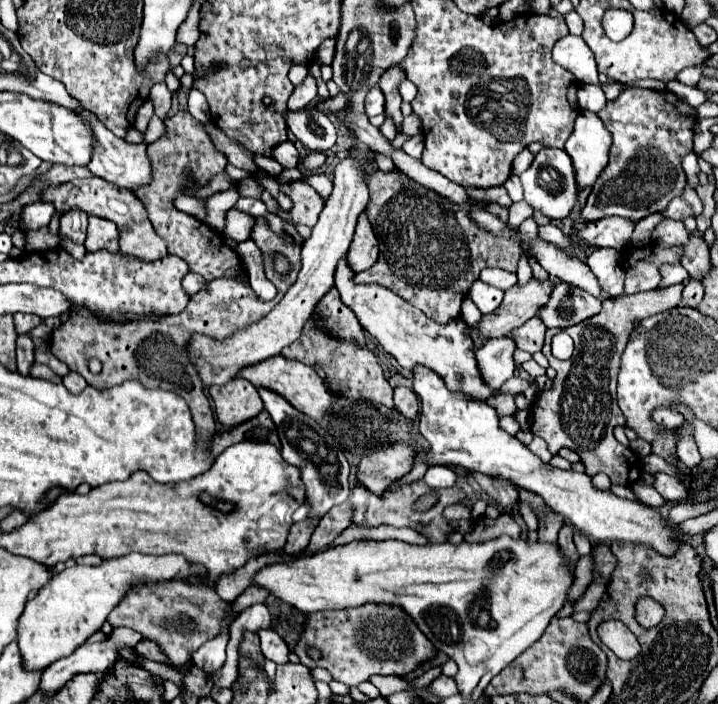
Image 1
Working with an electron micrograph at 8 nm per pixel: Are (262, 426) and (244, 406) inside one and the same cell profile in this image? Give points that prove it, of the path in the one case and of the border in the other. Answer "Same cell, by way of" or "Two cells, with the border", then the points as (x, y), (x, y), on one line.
Two cells, with the border (227, 429), (241, 425), (243, 422), (250, 421), (251, 418), (257, 417), (263, 410), (265, 410)

